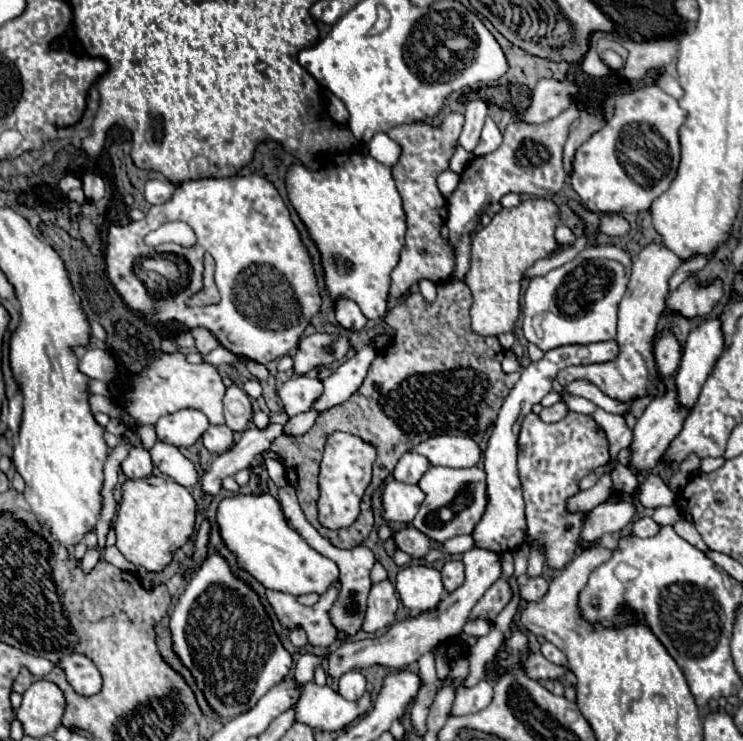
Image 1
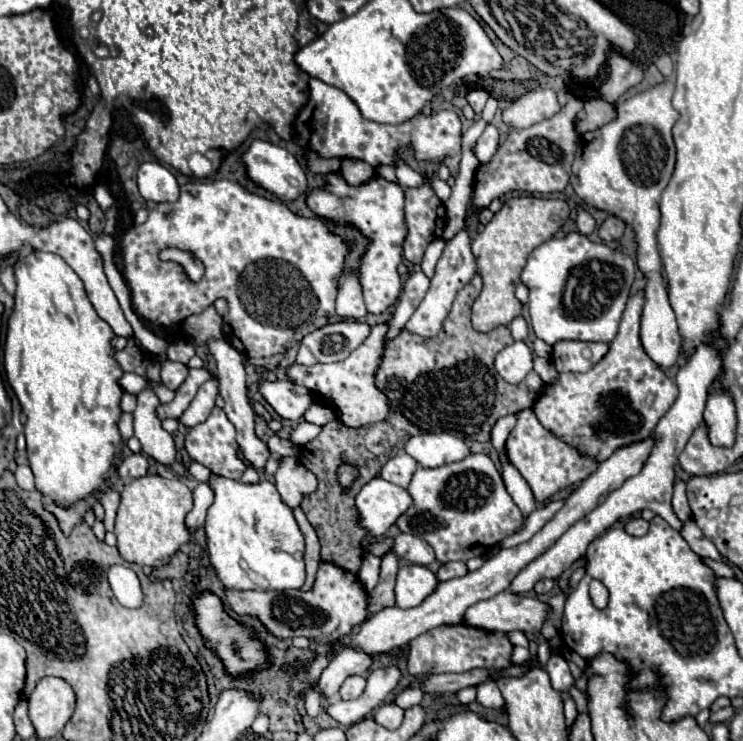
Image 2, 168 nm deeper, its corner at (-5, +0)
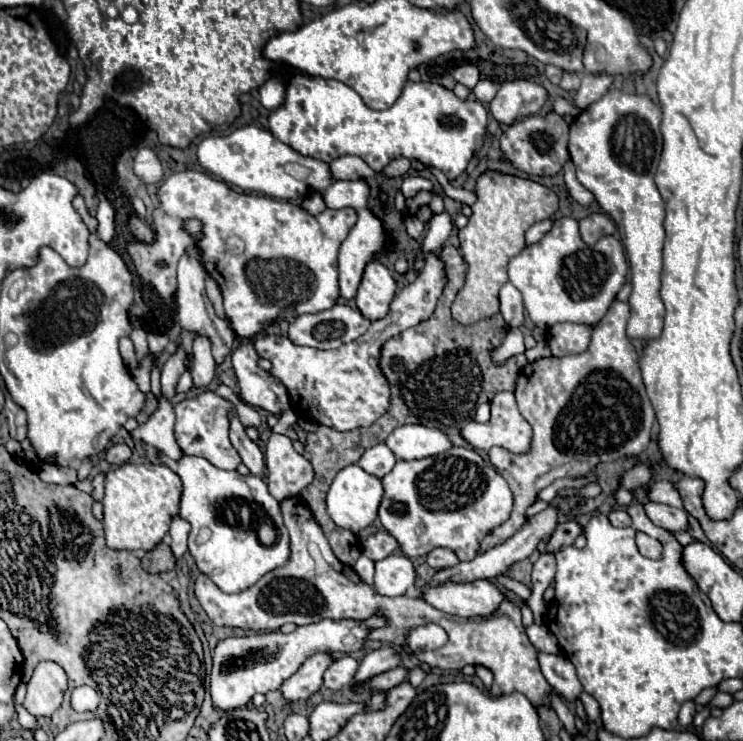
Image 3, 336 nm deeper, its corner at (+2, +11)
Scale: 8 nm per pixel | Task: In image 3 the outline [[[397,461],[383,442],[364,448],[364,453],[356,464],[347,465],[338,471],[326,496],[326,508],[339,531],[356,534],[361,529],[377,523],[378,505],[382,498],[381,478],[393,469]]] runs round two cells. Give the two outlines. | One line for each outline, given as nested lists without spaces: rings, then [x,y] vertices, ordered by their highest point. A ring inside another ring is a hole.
[[[383,442],[373,445],[373,447],[364,448],[364,453],[358,458],[356,464],[370,476],[382,478],[389,473],[389,470],[393,469],[397,461],[398,459]]]
[[[357,464],[347,465],[340,469],[333,478],[326,496],[326,508],[339,531],[356,534],[371,524],[377,523],[378,505],[382,498],[380,477],[370,476]]]

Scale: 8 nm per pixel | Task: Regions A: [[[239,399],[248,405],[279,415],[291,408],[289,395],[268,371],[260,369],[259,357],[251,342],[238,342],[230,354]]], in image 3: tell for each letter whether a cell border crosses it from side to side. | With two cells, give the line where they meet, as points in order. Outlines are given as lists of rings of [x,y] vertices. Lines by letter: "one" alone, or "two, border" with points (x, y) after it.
A: one

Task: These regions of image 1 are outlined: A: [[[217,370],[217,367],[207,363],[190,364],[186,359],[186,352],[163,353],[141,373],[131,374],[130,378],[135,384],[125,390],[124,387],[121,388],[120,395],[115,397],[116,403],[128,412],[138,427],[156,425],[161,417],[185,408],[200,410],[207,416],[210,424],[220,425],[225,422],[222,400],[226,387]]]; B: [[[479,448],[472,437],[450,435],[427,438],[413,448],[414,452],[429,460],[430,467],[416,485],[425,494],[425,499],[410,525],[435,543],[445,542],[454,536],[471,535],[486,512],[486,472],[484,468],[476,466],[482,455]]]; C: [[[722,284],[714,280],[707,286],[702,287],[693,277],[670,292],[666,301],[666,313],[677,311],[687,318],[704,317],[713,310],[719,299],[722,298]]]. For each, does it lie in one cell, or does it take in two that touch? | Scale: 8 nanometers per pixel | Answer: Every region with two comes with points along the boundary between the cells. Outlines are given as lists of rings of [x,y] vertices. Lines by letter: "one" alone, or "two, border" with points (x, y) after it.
A: one
B: two, border (475, 465), (468, 467), (430, 466)
C: one

